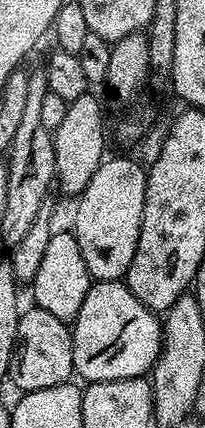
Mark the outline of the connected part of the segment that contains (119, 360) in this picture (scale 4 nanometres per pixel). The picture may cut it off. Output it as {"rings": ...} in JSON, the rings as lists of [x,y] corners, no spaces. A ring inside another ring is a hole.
{"rings":[[[97,280],[85,294],[85,302],[81,302],[81,310],[74,318],[71,341],[73,342],[74,375],[80,376],[78,377],[80,381],[96,384],[106,380],[146,377],[154,368],[159,351],[163,349],[163,326],[160,317],[150,312],[127,289],[123,280]]]}

